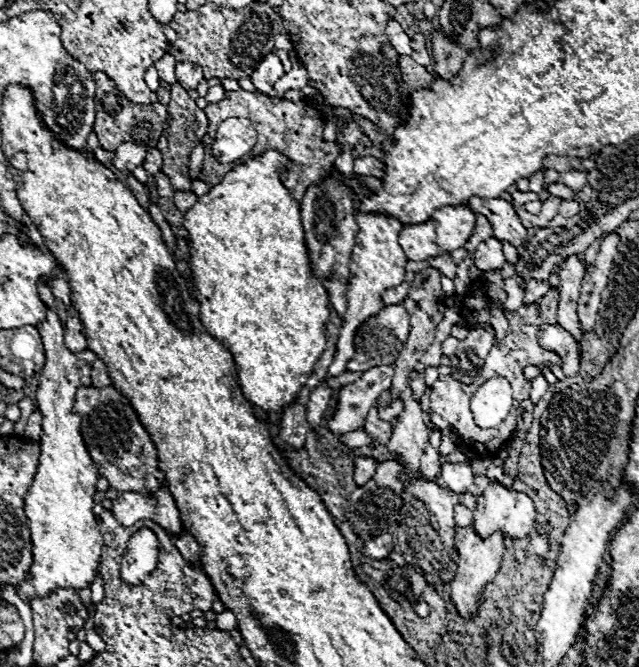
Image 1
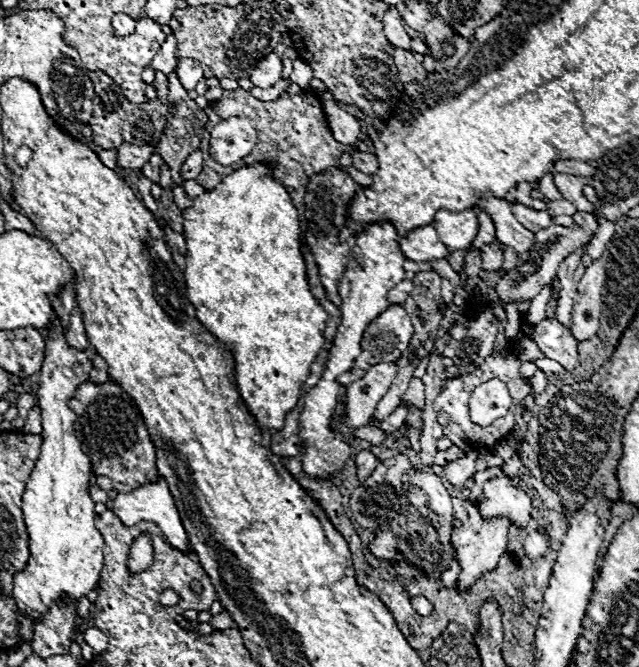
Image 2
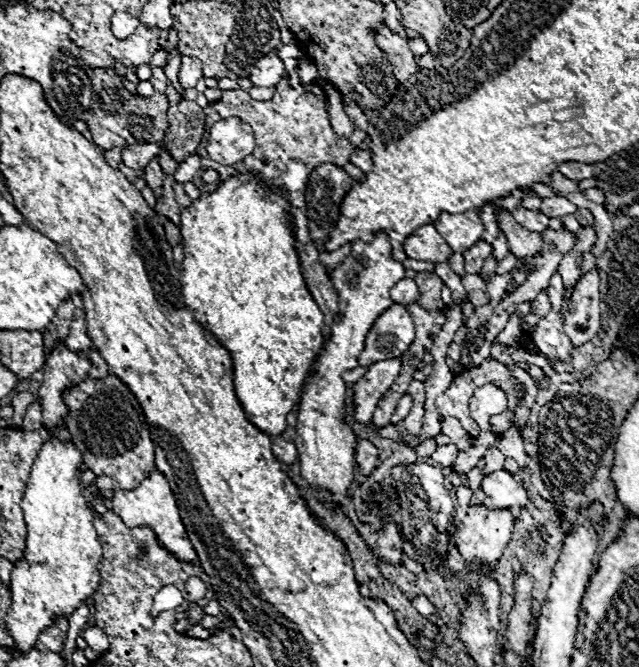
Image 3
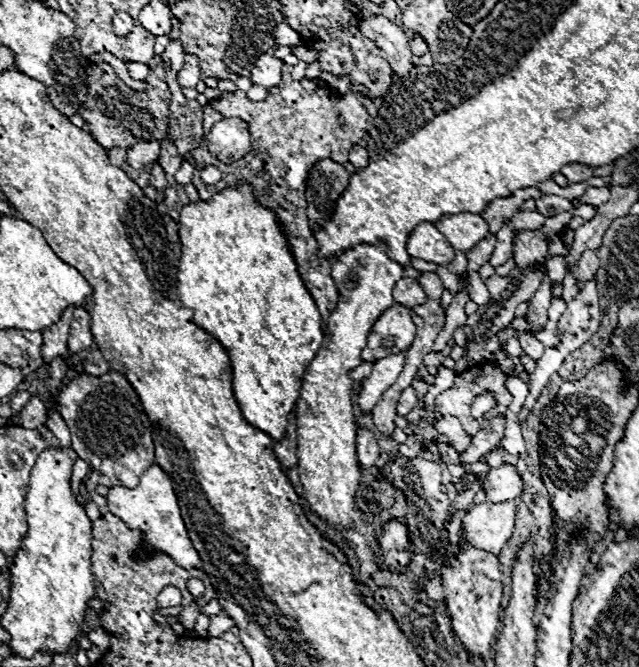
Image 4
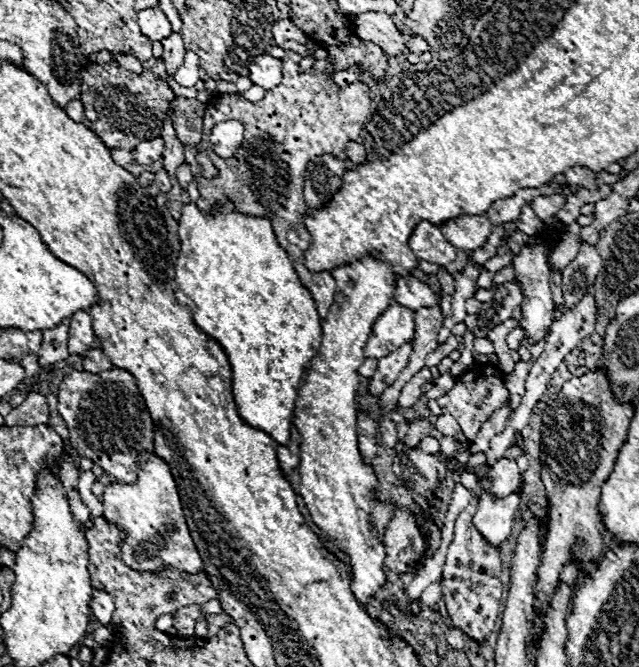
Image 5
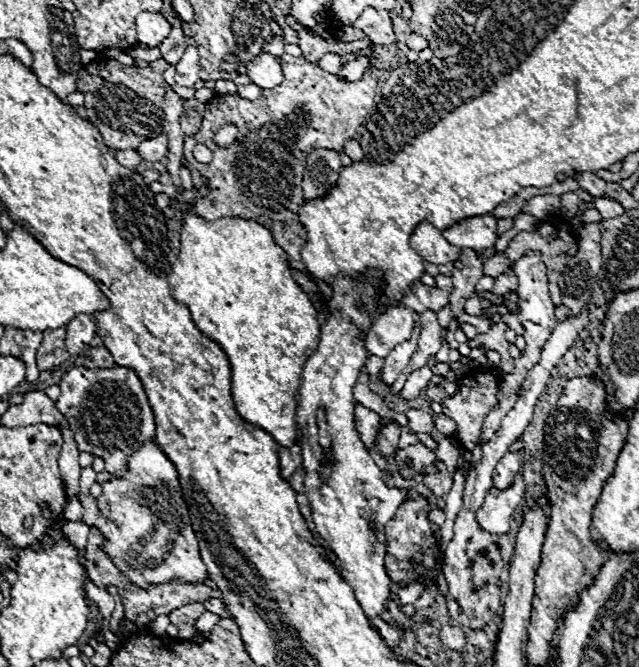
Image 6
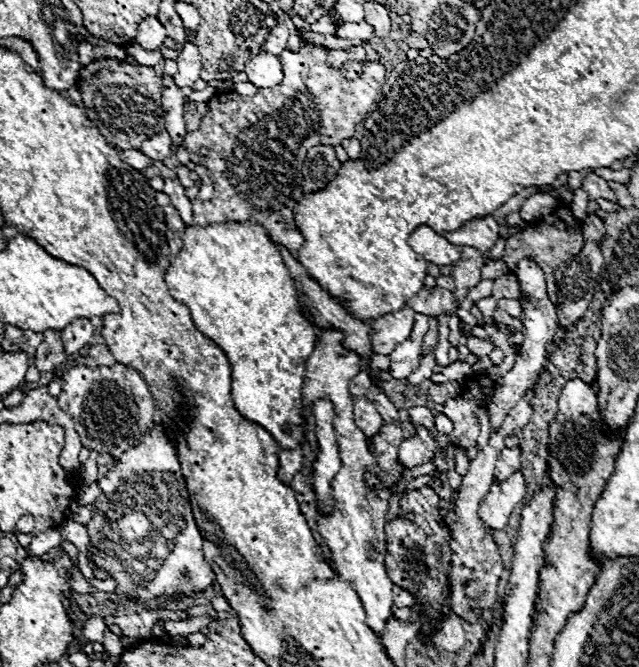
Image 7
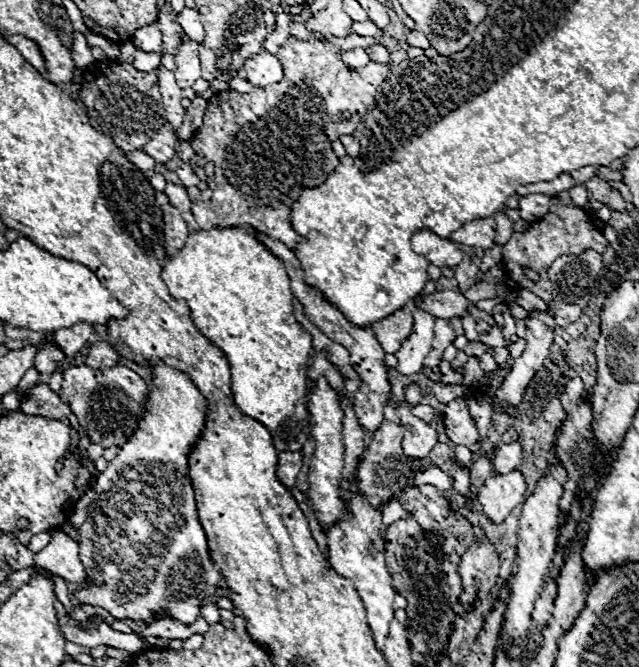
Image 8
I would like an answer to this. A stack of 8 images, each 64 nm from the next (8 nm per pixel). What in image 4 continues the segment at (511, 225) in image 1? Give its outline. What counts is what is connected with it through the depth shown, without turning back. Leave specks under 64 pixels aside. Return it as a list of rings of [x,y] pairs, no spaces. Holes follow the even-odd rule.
[[[520,230],[514,236],[514,262],[518,268],[540,266],[548,256],[548,242],[540,230]]]

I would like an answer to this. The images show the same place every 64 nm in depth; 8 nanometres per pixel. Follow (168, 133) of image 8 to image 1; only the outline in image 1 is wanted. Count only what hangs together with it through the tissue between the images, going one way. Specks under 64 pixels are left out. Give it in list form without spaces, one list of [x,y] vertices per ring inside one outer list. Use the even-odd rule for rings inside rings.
[[[122,144],[114,154],[114,160],[112,164],[118,168],[118,170],[134,170],[138,168],[144,160],[146,160],[146,150],[148,148],[142,148],[142,146],[136,146],[136,144]]]

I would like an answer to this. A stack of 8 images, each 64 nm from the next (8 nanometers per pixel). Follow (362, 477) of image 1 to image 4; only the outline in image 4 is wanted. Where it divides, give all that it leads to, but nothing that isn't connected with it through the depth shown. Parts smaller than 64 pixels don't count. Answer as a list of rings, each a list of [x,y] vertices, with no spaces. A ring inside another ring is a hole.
[[[364,426],[358,428],[356,452],[358,452],[358,460],[360,460],[362,468],[366,468],[366,470],[374,468],[374,462],[380,456],[380,448],[378,448],[378,442],[376,442],[374,434],[368,428],[364,428]]]

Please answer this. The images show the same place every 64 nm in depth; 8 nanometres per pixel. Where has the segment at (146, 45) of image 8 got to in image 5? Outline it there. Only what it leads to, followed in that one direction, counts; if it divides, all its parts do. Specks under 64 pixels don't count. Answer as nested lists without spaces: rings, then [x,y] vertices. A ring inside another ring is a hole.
[[[158,6],[138,12],[138,26],[140,26],[140,32],[152,42],[160,42],[162,38],[172,34],[172,26],[166,14]]]

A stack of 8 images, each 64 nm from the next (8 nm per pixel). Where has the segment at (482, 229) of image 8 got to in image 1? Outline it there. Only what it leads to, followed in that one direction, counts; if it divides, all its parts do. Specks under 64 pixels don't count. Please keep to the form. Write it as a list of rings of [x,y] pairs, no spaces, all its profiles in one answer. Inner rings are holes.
[[[446,206],[434,212],[432,222],[436,226],[436,244],[446,252],[452,252],[464,248],[470,240],[476,226],[476,214],[470,208]]]

